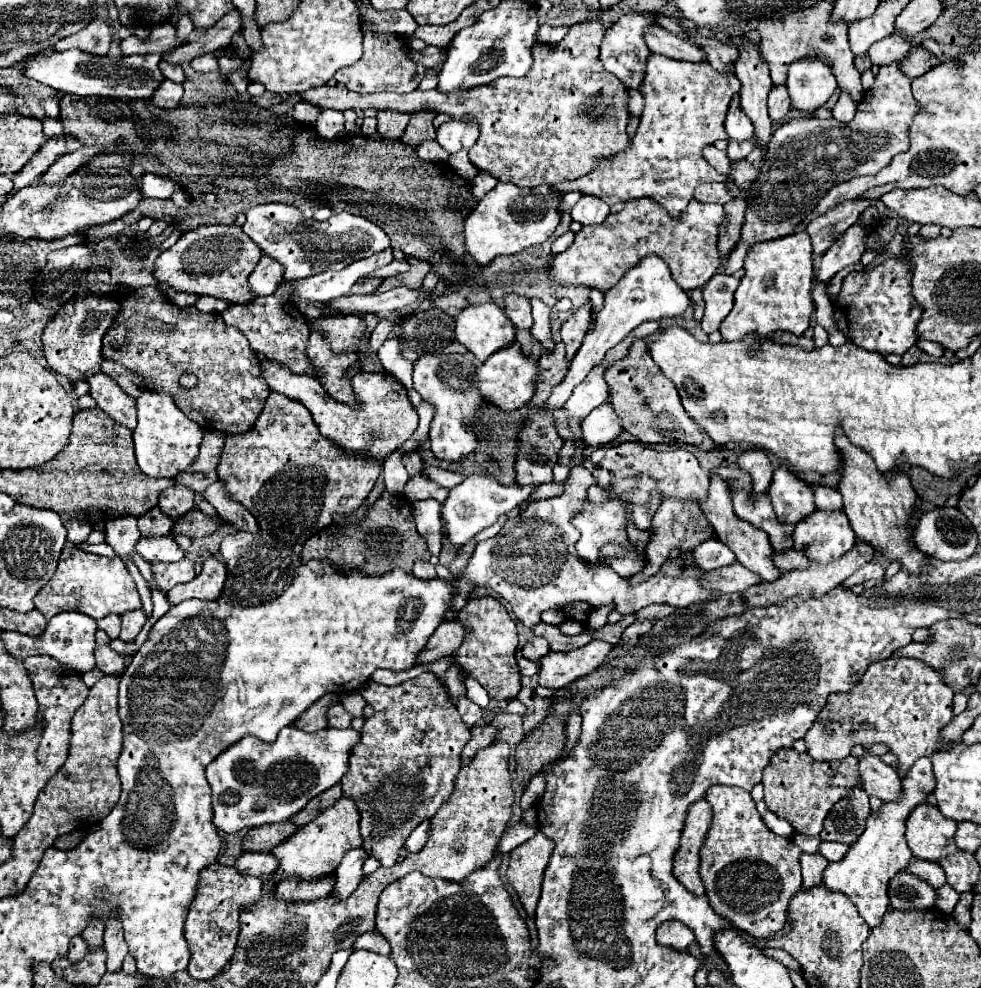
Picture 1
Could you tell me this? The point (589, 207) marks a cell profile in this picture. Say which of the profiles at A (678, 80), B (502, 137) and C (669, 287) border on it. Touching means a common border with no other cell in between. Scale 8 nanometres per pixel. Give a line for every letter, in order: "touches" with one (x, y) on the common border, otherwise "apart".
A: touches (598, 198)
B: apart
C: apart

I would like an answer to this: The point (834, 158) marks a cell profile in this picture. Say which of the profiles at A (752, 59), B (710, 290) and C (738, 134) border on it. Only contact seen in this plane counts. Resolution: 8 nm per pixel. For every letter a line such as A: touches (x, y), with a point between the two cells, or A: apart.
A: touches (768, 141)
B: touches (726, 273)
C: apart

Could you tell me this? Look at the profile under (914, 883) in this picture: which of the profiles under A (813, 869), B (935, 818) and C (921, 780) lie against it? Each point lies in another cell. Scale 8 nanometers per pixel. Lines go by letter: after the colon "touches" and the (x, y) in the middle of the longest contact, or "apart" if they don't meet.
A: apart
B: apart
C: touches (888, 883)

